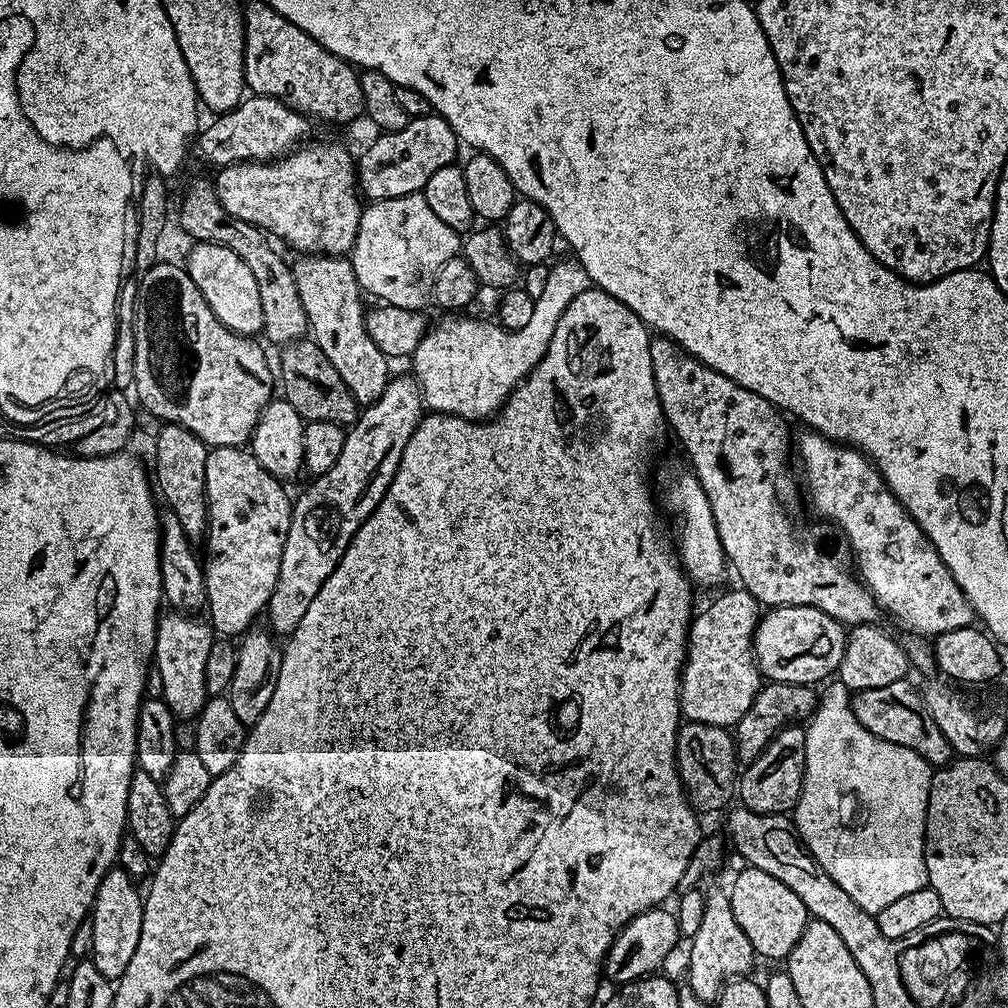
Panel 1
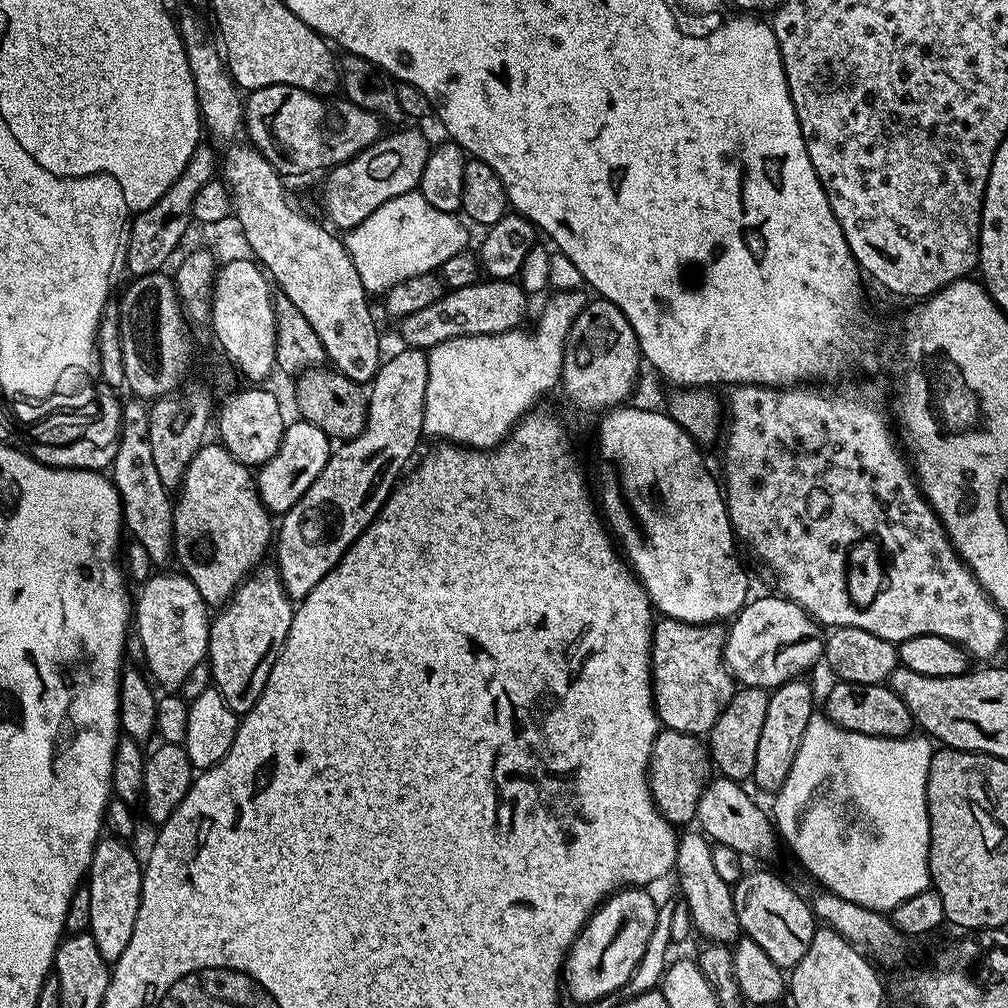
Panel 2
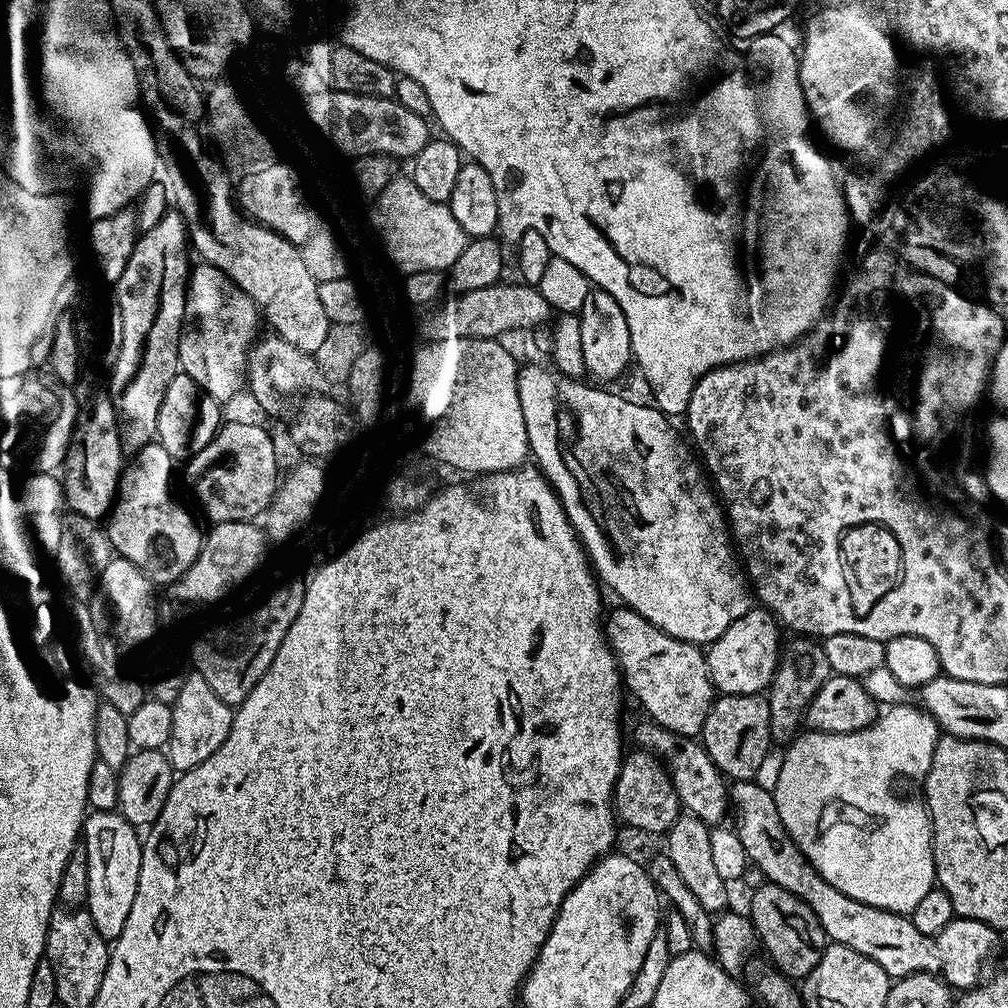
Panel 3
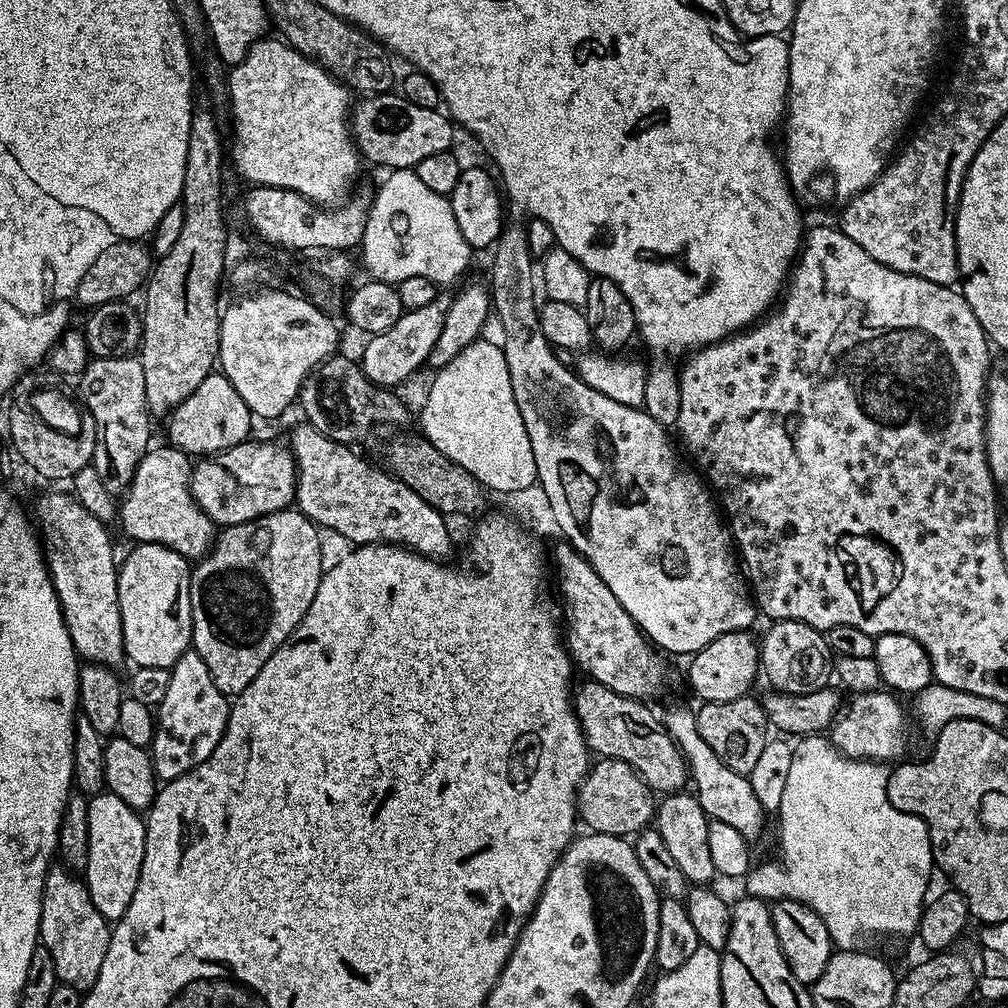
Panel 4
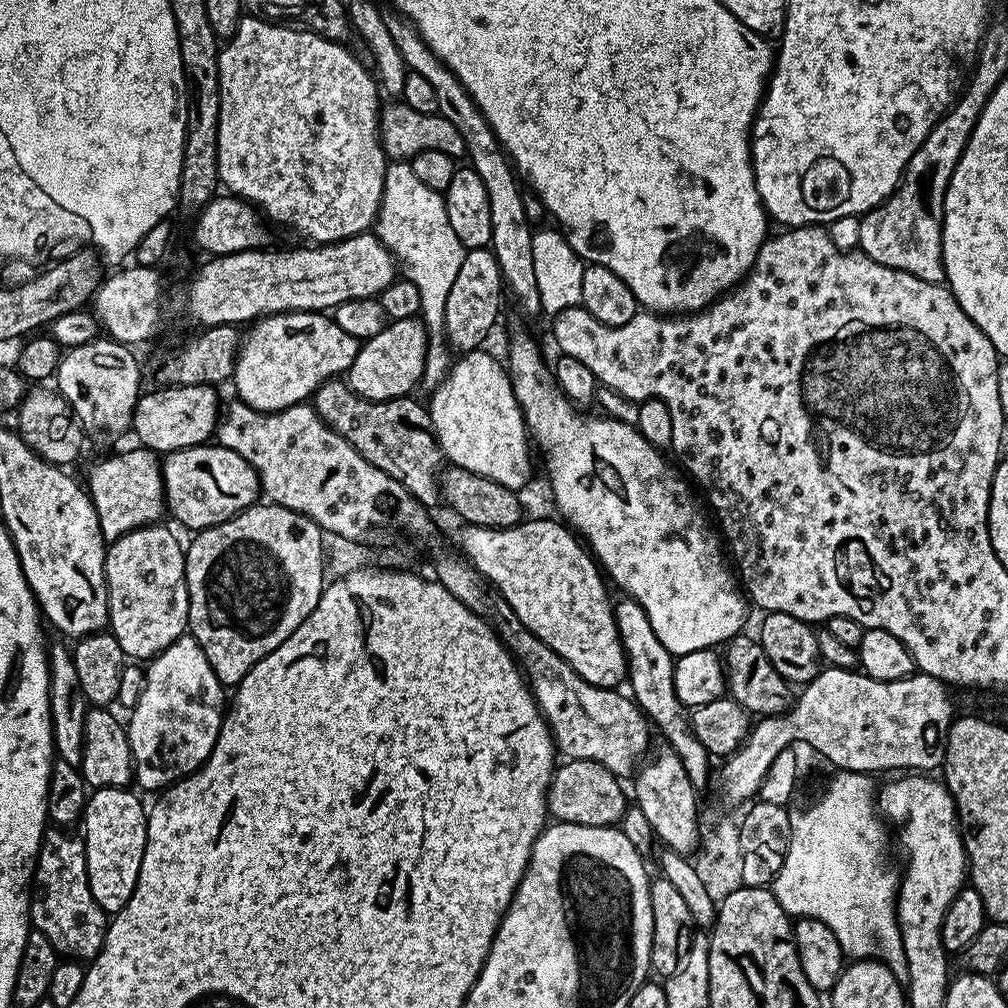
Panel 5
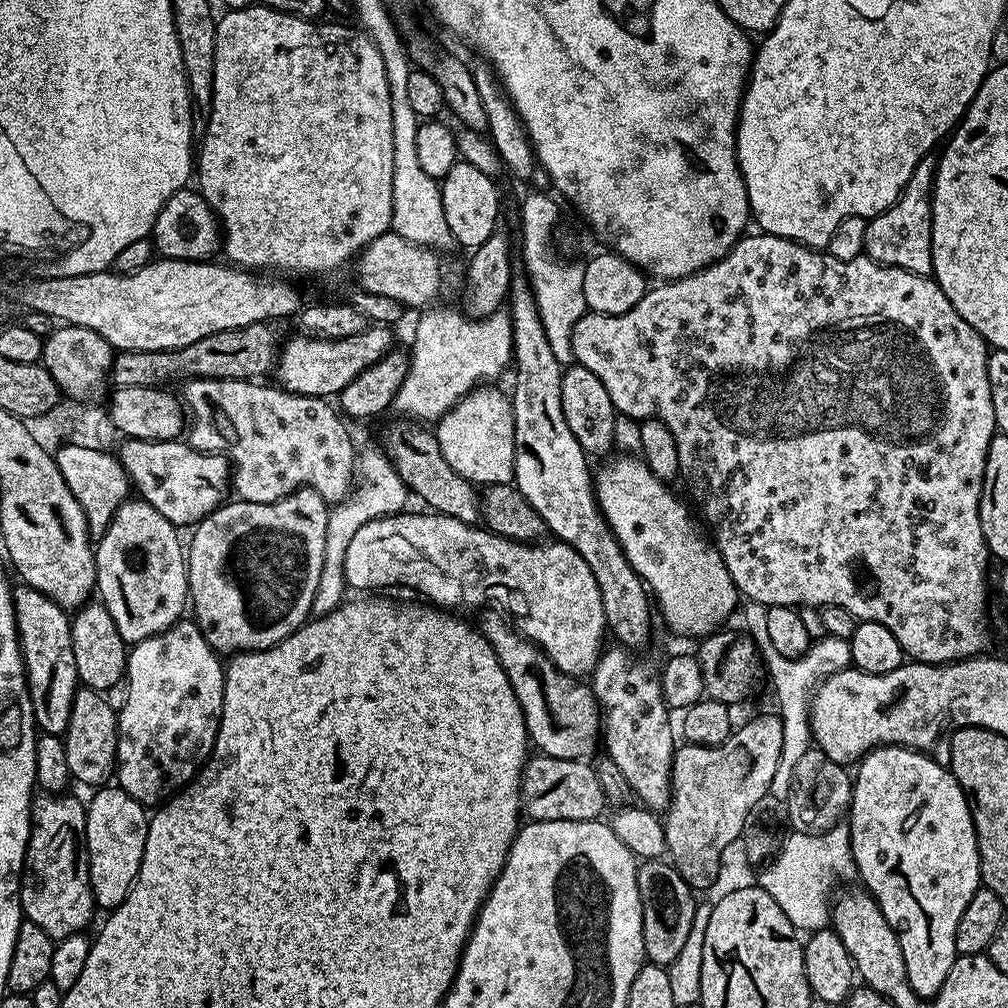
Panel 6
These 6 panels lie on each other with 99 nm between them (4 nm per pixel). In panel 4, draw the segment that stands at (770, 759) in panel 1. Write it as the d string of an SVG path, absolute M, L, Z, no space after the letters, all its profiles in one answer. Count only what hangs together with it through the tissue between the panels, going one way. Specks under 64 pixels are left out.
M778 620L767 625L764 641L759 641L762 676L778 692L813 692L829 687L834 653L821 629L801 620Z

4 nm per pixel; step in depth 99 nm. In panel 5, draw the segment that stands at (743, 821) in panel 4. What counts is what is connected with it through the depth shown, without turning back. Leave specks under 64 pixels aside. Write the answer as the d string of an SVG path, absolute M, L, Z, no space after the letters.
M631 598L617 599L614 604L616 625L620 641L624 647L624 656L628 660L627 683L632 683L630 695L640 706L640 711L648 717L653 725L660 727L662 735L668 739L667 747L678 754L690 782L698 790L704 790L708 784L708 751L698 742L692 733L689 713L684 703L678 698L674 690L675 659L671 652L658 642L658 634L654 634L654 626L650 626L650 618L646 618L646 610L638 606L638 602Z

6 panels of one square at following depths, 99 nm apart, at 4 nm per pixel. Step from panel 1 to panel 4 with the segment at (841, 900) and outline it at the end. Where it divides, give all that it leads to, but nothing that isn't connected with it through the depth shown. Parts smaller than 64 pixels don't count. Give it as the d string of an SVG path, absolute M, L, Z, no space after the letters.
M589 679L587 683L575 689L574 707L589 749L597 757L618 758L635 768L653 793L671 794L681 791L690 780L688 763L674 738L670 738L664 729L663 719L659 715L655 716L647 708L647 703L633 700L631 696L614 694L614 690L602 686L594 679Z

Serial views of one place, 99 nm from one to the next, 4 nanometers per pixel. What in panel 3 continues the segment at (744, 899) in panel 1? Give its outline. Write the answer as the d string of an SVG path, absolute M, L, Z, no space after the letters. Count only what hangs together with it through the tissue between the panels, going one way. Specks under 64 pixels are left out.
M761 883L761 888L752 896L750 917L759 943L768 951L773 960L775 971L781 972L793 982L803 981L804 977L818 966L818 958L822 958L826 947L826 937L818 918L814 918L814 910L806 906L790 890L782 890L782 886Z

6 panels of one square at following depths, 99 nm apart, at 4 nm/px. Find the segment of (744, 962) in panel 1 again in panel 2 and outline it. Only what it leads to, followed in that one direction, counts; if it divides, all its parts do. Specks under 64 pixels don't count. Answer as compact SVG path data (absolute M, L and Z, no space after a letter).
M699 830L683 833L678 844L674 876L680 879L680 888L684 891L682 900L690 910L695 931L701 932L705 941L731 945L741 935L738 914L734 910L733 885L722 881L718 875L711 858L712 847L708 837Z

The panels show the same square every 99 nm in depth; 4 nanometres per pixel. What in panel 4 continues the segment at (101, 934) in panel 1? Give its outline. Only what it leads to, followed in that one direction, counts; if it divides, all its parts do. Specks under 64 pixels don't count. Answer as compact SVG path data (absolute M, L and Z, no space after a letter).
M103 791L88 800L89 810L89 864L86 869L88 893L102 914L115 922L126 914L134 890L138 890L138 874L142 872L145 817L137 809L126 806L122 798L110 791Z

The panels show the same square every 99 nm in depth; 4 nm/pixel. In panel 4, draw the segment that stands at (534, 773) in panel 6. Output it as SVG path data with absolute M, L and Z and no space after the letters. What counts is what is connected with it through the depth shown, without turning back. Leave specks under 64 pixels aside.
M618 758L597 759L578 789L578 816L583 827L585 824L588 827L585 829L607 836L635 837L653 823L657 807L657 797L645 780L635 768Z

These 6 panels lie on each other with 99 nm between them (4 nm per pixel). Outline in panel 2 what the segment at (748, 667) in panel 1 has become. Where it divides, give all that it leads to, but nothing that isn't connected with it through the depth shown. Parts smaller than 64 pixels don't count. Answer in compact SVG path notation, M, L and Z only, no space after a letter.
M660 618L655 621L652 634L652 687L656 702L656 715L664 728L686 732L690 736L711 733L714 722L726 710L730 698L738 691L732 673L724 664L723 623L681 624L679 620Z

